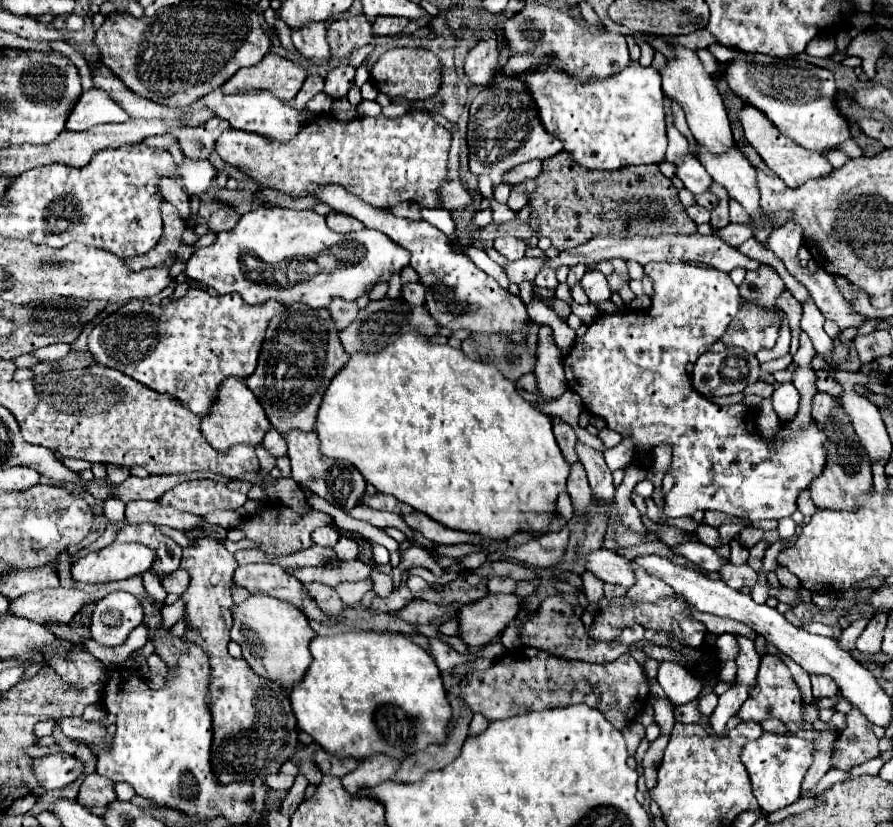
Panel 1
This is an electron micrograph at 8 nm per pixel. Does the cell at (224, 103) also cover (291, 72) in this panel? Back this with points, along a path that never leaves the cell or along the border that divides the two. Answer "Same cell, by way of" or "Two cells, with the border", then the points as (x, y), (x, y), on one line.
Two cells, with the border (222, 89), (225, 93), (228, 94), (268, 89), (269, 91), (273, 92), (273, 95), (278, 96), (280, 100), (284, 100), (285, 103), (291, 103)

